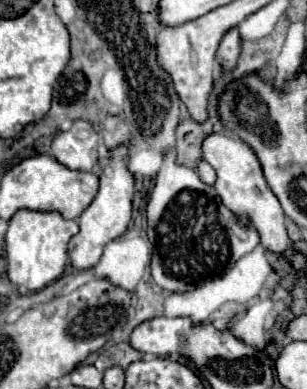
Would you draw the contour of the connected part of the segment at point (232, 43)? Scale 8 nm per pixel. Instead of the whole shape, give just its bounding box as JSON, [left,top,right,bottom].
[218,27,242,69]

